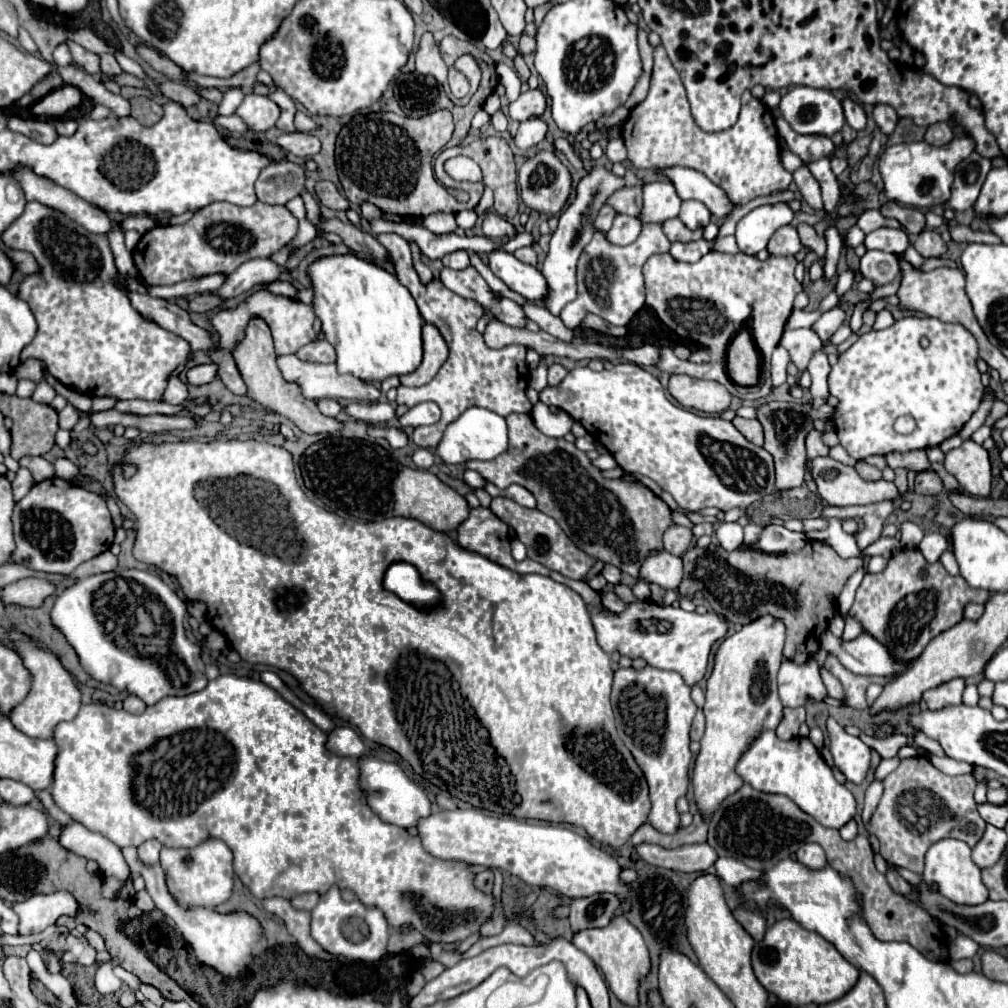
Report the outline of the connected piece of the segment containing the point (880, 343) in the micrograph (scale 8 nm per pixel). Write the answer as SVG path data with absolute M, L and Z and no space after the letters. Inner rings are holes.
M908 316L886 330L872 330L862 334L856 344L852 344L828 374L828 392L838 398L838 408L834 408L832 424L840 438L840 444L852 458L868 458L872 454L888 452L912 452L926 450L930 446L942 444L946 438L960 432L960 428L976 412L984 386L980 382L980 372L976 368L978 344L966 328L960 324L946 324L938 318L916 318ZM920 338L928 338L928 346L922 348ZM898 416L912 416L916 422L914 432L898 434L894 422Z

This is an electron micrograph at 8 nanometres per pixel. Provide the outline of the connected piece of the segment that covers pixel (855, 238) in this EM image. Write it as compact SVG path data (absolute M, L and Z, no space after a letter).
M852 226L852 228L850 228L850 232L846 234L846 238L844 238L844 240L846 240L846 244L848 244L848 246L856 248L858 244L862 244L862 242L864 242L864 238L866 238L866 234L864 234L858 226Z

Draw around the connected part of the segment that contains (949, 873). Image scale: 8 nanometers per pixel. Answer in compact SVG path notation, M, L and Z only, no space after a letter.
M942 838L934 842L926 852L926 868L922 878L926 878L926 882L930 884L938 884L940 892L956 904L982 904L982 900L988 900L988 890L980 878L982 870L972 862L970 850L972 848L962 840Z

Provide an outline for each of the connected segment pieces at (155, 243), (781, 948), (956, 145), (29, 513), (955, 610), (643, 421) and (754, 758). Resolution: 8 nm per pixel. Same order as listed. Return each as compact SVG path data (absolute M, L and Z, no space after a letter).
M214 202L198 210L188 222L178 226L154 226L132 250L134 266L146 286L168 286L208 274L230 274L250 258L268 258L288 244L298 230L298 220L286 206L256 202L248 208Z
M784 918L774 922L770 928L766 928L764 938L754 944L752 950L752 968L758 978L758 982L772 994L776 994L782 1002L788 1002L792 1006L804 1006L804 1004L828 1004L838 998L842 998L858 980L860 970L852 966L828 940L824 940L820 934L810 932L802 928L792 918Z
M970 136L954 138L946 146L930 146L928 142L910 142L910 144L894 144L884 150L878 160L878 170L884 180L884 194L904 206L920 206L928 208L934 204L946 204L950 198L950 186L954 180L954 166L972 154L976 148Z
M50 478L34 484L32 490L14 506L12 522L14 522L14 540L16 540L16 550L12 554L12 560L36 572L70 574L82 562L106 552L114 542L114 524L106 502L98 494L82 486L76 486L72 482L66 482L62 478Z
M902 550L888 560L888 564L882 572L864 576L864 580L856 592L856 602L850 608L850 616L862 624L862 630L866 634L870 634L878 642L882 642L894 660L910 664L924 652L926 644L930 642L930 634L934 638L940 632L956 626L964 618L962 614L964 614L966 604L972 604L972 602L984 604L988 600L988 596L990 594L986 590L970 588L966 584L966 580L962 580L962 576L950 576L940 562L934 562L934 564L926 562L924 556L920 554L920 550Z
M620 362L612 370L592 372L588 366L578 366L568 372L558 388L548 386L540 392L540 400L548 406L556 406L568 412L576 422L580 422L588 434L600 442L618 462L620 468L628 472L640 472L670 492L680 508L700 510L706 506L718 508L722 512L730 508L746 508L760 500L766 492L774 492L774 460L772 456L748 442L732 422L712 416L698 416L672 404L656 376L638 368L632 362Z
M762 730L740 756L736 774L754 790L788 796L826 828L842 828L856 814L852 792L834 778L830 766L808 738L796 736L790 740L780 740L774 730Z

